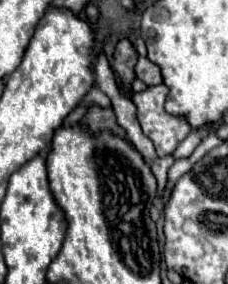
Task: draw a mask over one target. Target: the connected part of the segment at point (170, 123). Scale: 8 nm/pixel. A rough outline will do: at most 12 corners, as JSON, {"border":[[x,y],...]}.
{"border":[[165,85],[133,93],[137,121],[159,157],[173,155],[189,125],[163,109]]}

